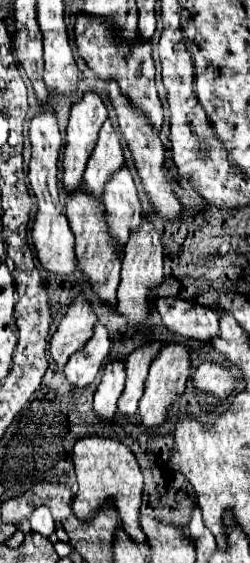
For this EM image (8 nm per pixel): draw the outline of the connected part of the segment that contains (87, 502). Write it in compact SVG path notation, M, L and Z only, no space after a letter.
M80 437L74 447L72 447L72 461L74 461L74 471L76 471L76 483L78 491L72 499L72 511L80 519L92 517L106 499L112 499L120 521L124 525L124 531L134 539L134 541L144 541L144 533L138 525L138 509L140 509L140 497L142 497L142 471L138 467L138 461L134 453L120 443L118 439L112 437Z

